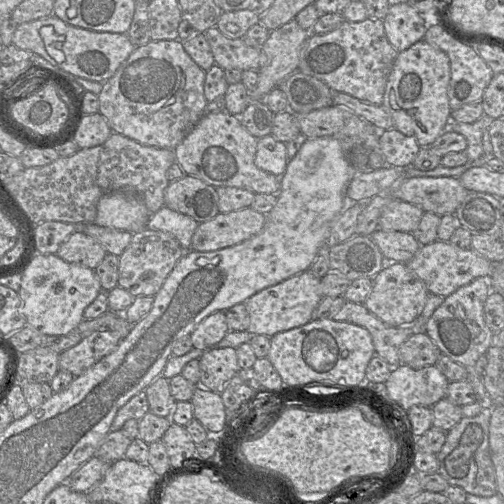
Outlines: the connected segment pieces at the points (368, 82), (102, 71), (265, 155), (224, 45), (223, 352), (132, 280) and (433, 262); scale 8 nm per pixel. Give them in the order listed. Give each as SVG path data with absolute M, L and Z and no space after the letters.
M383 19L344 20L331 32L309 36L303 46L298 69L323 81L332 91L382 105L388 76L398 54L386 36Z
M55 15L19 24L12 44L38 54L58 68L75 76L104 83L135 50L127 34L97 32L65 23Z
M266 135L258 139L254 158L255 165L275 176L281 177L288 164L286 143Z
M216 26L207 29L204 35L210 45L215 64L223 69L255 70L260 68L261 48L249 46L242 38L231 39Z
M211 348L199 358L199 385L221 394L228 381L240 370L235 348Z
M148 228L132 233L131 242L119 256L118 286L134 297L154 297L184 253L179 241L170 233Z
M436 240L421 246L415 256L405 264L423 281L430 294L446 298L476 278L489 278L493 272L494 264L498 263L490 262L471 248L462 249L449 241Z

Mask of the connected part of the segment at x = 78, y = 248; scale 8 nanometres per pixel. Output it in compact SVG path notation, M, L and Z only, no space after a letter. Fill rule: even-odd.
M81 230L73 232L57 251L61 259L91 269L95 269L106 254L100 243Z

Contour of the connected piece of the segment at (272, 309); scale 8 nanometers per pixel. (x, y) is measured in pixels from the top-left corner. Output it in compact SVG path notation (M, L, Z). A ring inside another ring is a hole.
M306 270L251 296L244 302L250 317L247 331L251 335L260 334L272 337L279 332L310 322L315 309L323 298L320 279Z

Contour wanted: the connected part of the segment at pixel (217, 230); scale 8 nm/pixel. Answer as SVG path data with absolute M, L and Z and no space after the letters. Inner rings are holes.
M251 207L219 212L211 220L198 224L190 250L207 252L234 246L259 233L265 222L266 214Z

